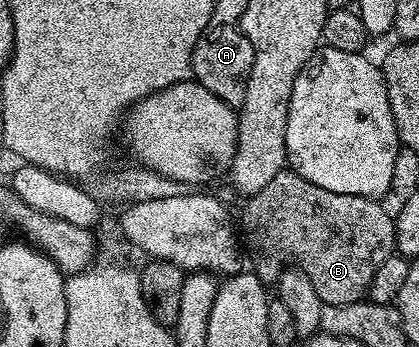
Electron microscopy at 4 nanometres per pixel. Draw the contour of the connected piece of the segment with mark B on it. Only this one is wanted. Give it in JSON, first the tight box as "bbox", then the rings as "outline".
{"bbox":[238,169,396,304],"outline":[[[291,169],[279,171],[270,185],[247,196],[245,203],[244,212],[238,215],[238,231],[243,246],[252,254],[254,274],[265,285],[272,285],[285,267],[295,265],[310,277],[324,304],[361,302],[374,273],[378,273],[378,265],[396,251],[396,221],[386,213],[383,202],[318,189]]]}

